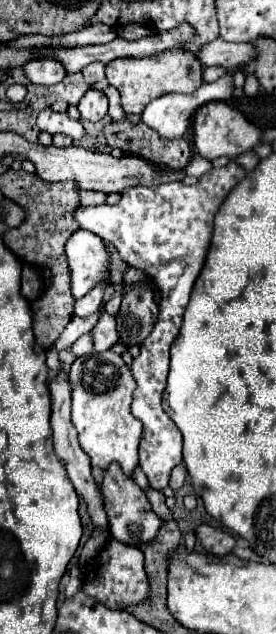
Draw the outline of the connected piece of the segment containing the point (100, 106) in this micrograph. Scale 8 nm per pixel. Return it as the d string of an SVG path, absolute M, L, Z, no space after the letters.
M89 90L81 102L79 102L79 112L81 112L81 120L89 120L89 122L99 122L105 114L107 114L107 106L109 100L103 92L97 90Z

